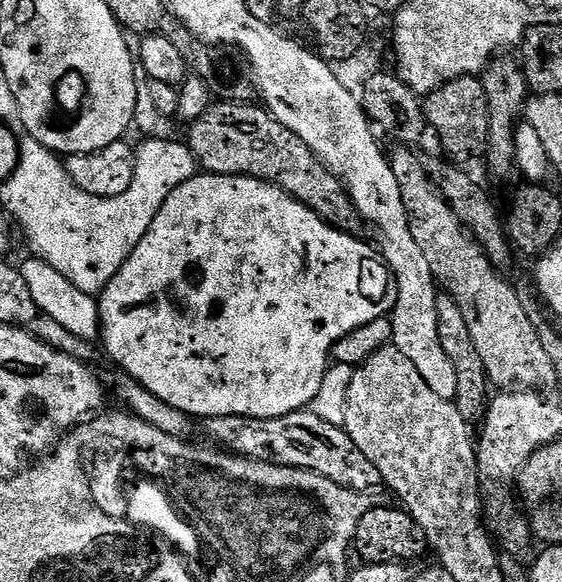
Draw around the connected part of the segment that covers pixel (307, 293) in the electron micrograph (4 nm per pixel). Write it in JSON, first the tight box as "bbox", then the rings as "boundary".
{"bbox":[97,173,397,419],"boundary":[[[230,173],[195,175],[188,179],[160,207],[152,227],[136,243],[132,255],[116,271],[108,287],[97,298],[101,321],[100,341],[104,353],[118,364],[117,368],[139,381],[152,395],[160,395],[164,403],[172,403],[180,411],[194,419],[223,417],[224,415],[248,415],[249,417],[279,417],[309,406],[320,390],[326,375],[334,344],[350,332],[372,323],[391,312],[397,301],[397,284],[390,268],[382,260],[373,244],[365,245],[361,236],[341,233],[332,227],[316,211],[288,195],[280,187],[269,185],[255,177],[234,177]]]}

